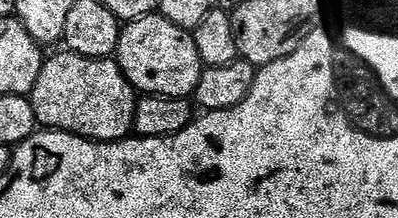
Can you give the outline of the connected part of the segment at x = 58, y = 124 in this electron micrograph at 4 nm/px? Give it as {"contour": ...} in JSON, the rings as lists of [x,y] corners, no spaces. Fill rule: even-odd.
{"contour":[[[63,50],[43,62],[40,77],[29,93],[39,124],[52,131],[67,131],[100,143],[113,143],[134,131],[136,92],[113,58],[89,59]]]}

